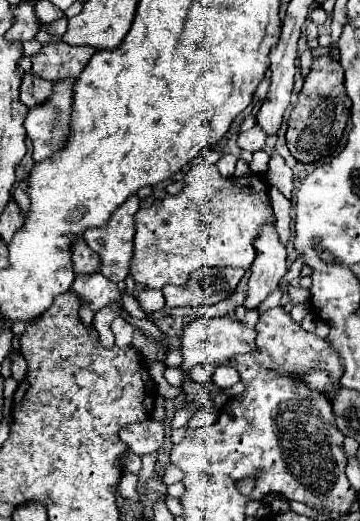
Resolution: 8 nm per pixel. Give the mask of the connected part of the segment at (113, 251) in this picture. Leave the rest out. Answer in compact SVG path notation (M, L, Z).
M131 195L113 211L111 219L103 227L87 229L83 235L85 243L101 257L101 273L115 283L123 281L129 271L135 237L133 215L139 211L139 203L139 197Z

